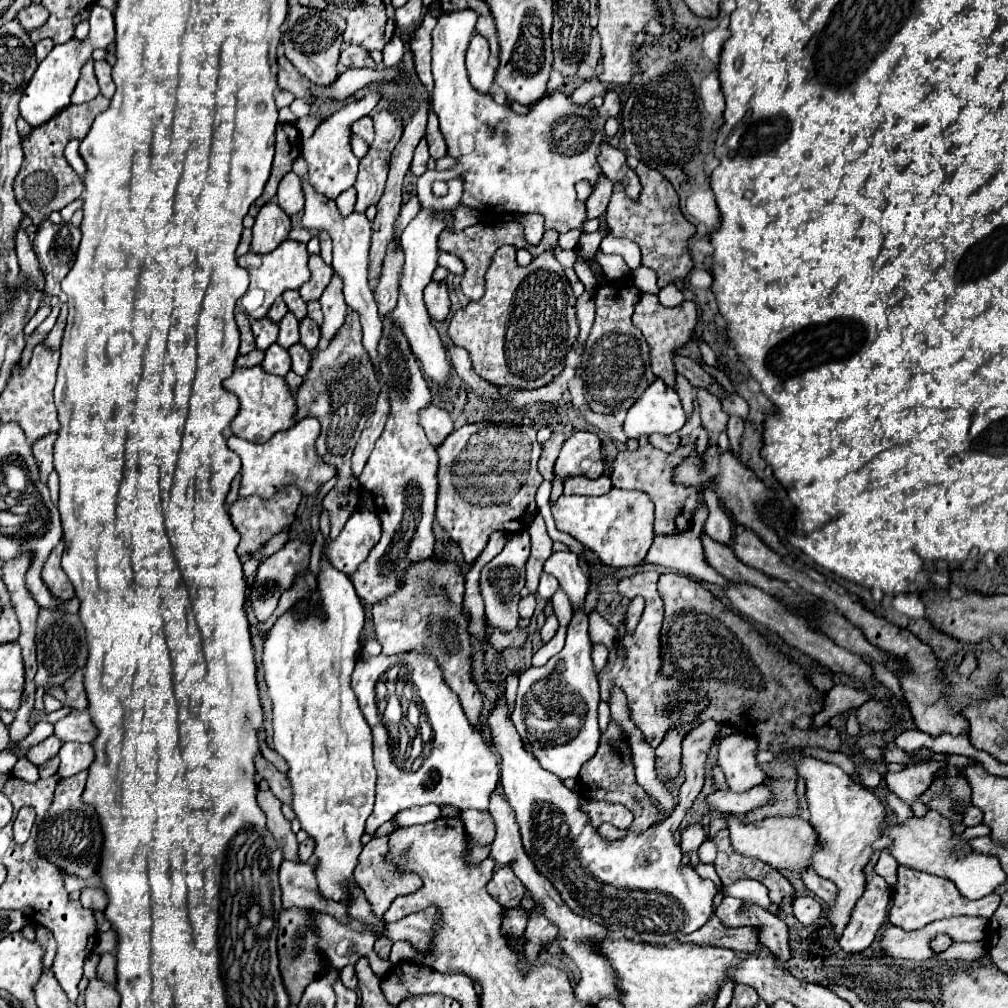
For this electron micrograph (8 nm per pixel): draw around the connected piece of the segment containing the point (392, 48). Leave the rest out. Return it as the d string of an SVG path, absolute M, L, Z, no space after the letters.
M394 35L382 50L384 67L397 65L402 60L404 53L404 42L400 37Z

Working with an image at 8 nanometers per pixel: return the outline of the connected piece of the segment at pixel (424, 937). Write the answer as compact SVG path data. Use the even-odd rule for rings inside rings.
M428 908L426 912L406 916L406 920L400 920L396 924L386 924L388 936L392 940L410 940L420 952L426 952L430 944L430 926L436 922L438 914L440 912L436 912L436 908Z

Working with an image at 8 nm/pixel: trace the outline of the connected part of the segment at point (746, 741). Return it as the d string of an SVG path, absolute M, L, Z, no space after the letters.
M728 734L718 742L718 764L726 774L732 792L748 792L766 780L754 758L756 738L748 734Z

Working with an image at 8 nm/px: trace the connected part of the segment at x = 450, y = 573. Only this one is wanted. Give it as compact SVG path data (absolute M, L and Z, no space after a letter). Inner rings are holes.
M438 558L422 560L420 564L412 566L412 572L408 572L408 580L404 580L404 588L400 588L396 596L390 596L388 600L384 600L384 604L372 608L374 632L376 640L382 644L384 654L408 652L424 644L430 646L432 654L436 656L436 660L440 660L440 666L444 668L444 678L448 680L448 686L458 694L468 720L478 730L482 700L470 678L472 648L468 640L466 616L462 612L462 594L464 574L454 562L442 562ZM428 620L434 620L432 632L426 630Z

